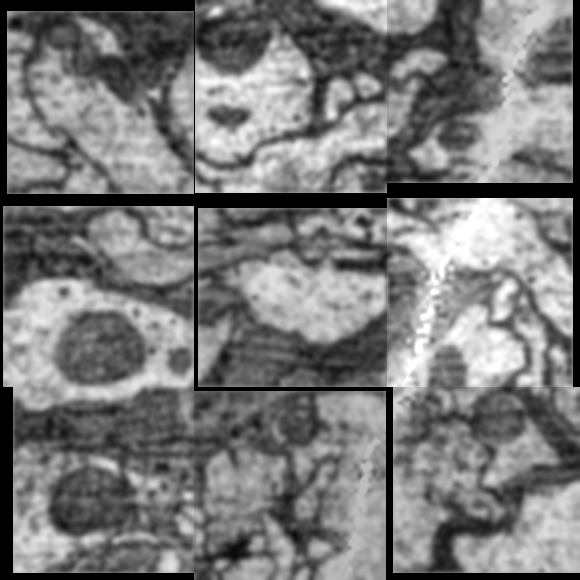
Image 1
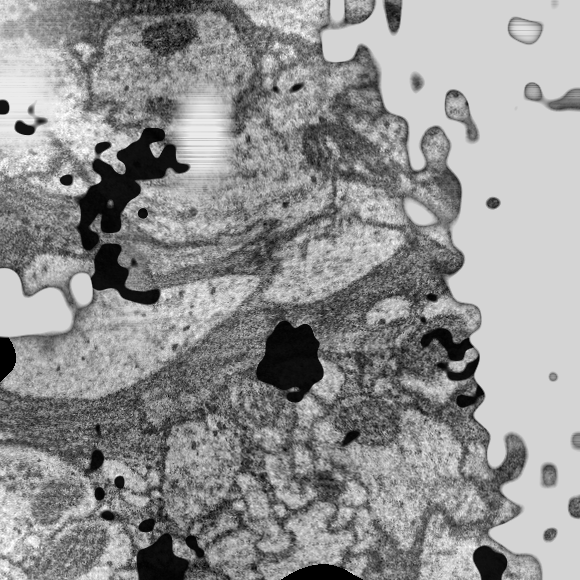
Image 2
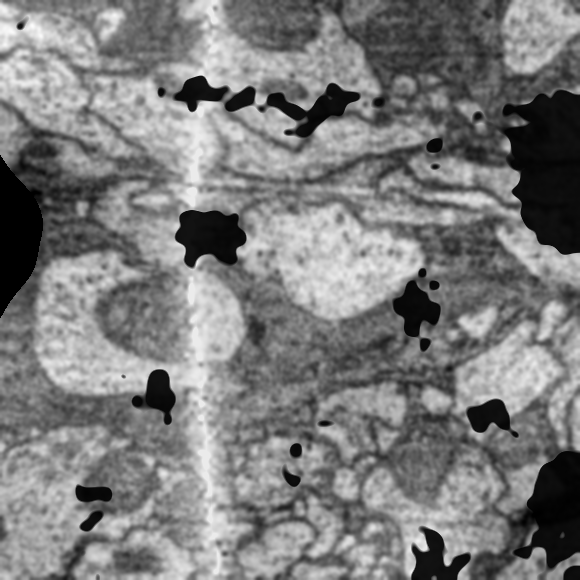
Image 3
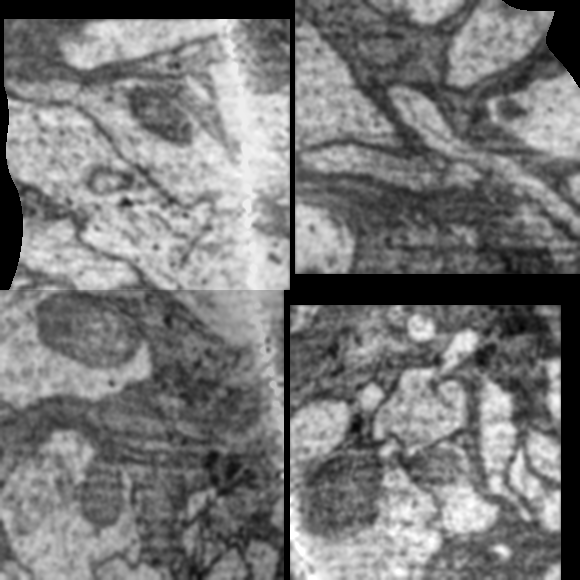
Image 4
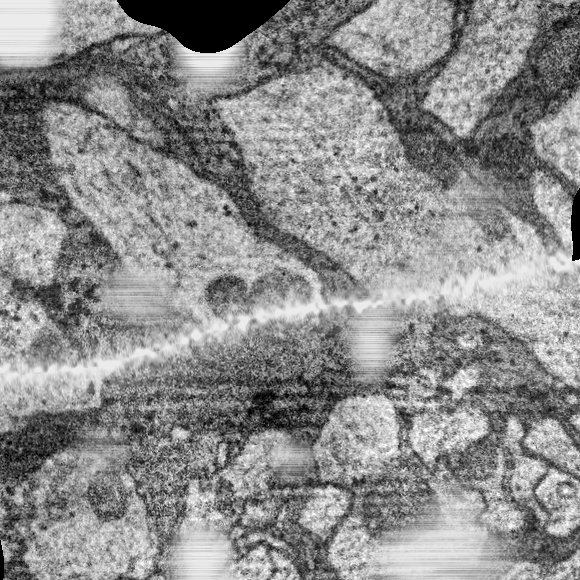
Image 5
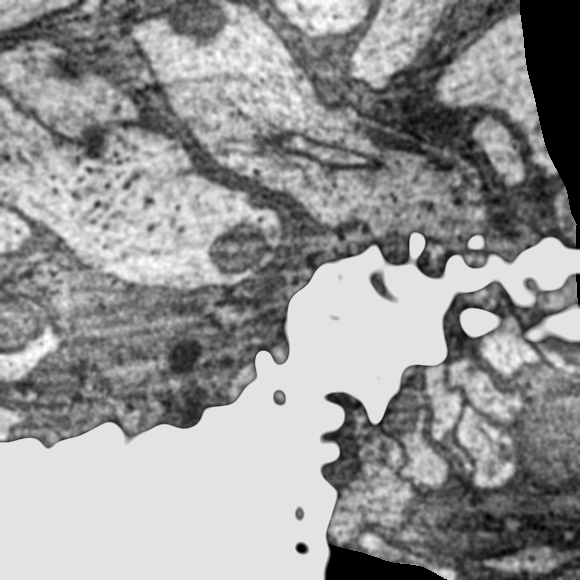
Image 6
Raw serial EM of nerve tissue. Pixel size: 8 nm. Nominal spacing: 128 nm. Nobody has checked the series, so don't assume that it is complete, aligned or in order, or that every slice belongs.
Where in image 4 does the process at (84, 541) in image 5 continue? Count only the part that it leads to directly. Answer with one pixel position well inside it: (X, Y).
(60, 519)

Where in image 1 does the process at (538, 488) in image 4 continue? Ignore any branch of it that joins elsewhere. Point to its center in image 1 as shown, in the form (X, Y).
(567, 400)

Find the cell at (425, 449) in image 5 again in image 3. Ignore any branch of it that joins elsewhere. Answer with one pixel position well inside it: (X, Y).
(503, 382)

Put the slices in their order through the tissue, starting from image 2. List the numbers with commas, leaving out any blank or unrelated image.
2, 1, 3, 4, 6, 5

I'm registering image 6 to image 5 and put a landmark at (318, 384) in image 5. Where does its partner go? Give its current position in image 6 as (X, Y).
(245, 338)

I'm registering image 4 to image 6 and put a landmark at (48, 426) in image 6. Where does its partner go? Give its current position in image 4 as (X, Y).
(121, 469)

